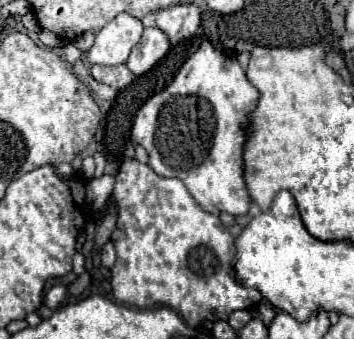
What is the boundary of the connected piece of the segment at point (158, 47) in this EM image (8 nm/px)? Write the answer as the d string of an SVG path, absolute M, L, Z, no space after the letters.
M144 28L142 40L132 48L132 54L126 62L128 70L134 76L146 74L158 60L166 56L170 50L170 42L166 40L166 34L158 28Z

